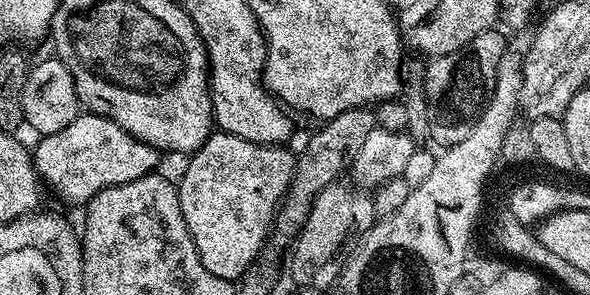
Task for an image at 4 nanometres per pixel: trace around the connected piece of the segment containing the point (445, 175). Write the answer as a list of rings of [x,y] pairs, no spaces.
[[[502,63],[496,68],[496,82],[494,87],[490,91],[487,105],[484,106],[483,111],[480,113],[480,117],[474,123],[474,127],[470,131],[470,135],[466,135],[466,139],[459,141],[457,145],[449,145],[443,150],[442,155],[439,154],[435,158],[435,165],[433,170],[426,179],[422,179],[420,182],[424,184],[424,191],[430,191],[436,195],[438,201],[442,203],[450,203],[448,209],[456,207],[456,215],[454,213],[444,213],[444,225],[446,225],[446,231],[444,231],[444,237],[448,233],[448,239],[444,239],[444,245],[446,245],[446,251],[462,251],[463,257],[467,258],[470,253],[470,243],[468,240],[472,237],[472,224],[480,217],[480,208],[484,205],[484,180],[492,173],[492,168],[496,165],[496,157],[501,156],[504,148],[504,140],[506,135],[517,124],[516,121],[516,109],[518,113],[518,106],[522,101],[522,79],[524,78],[523,68],[519,64],[508,65],[509,63]]]

